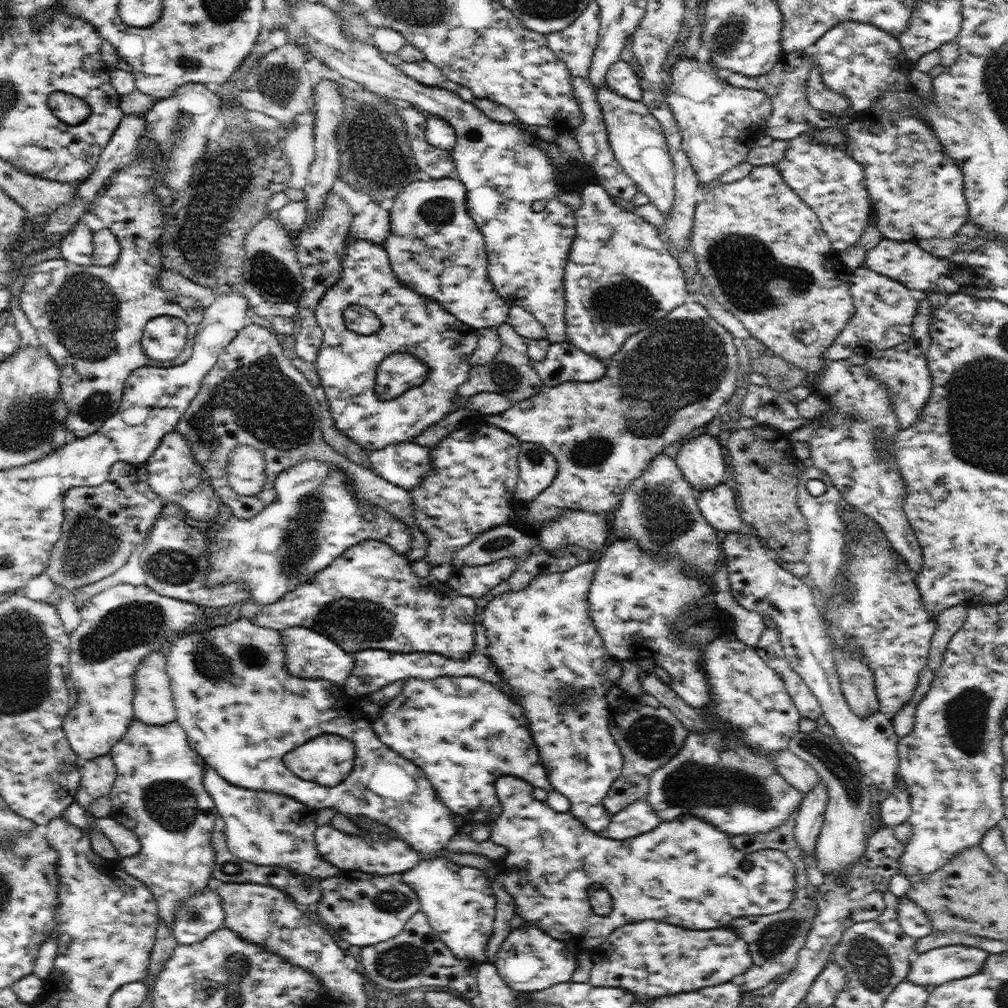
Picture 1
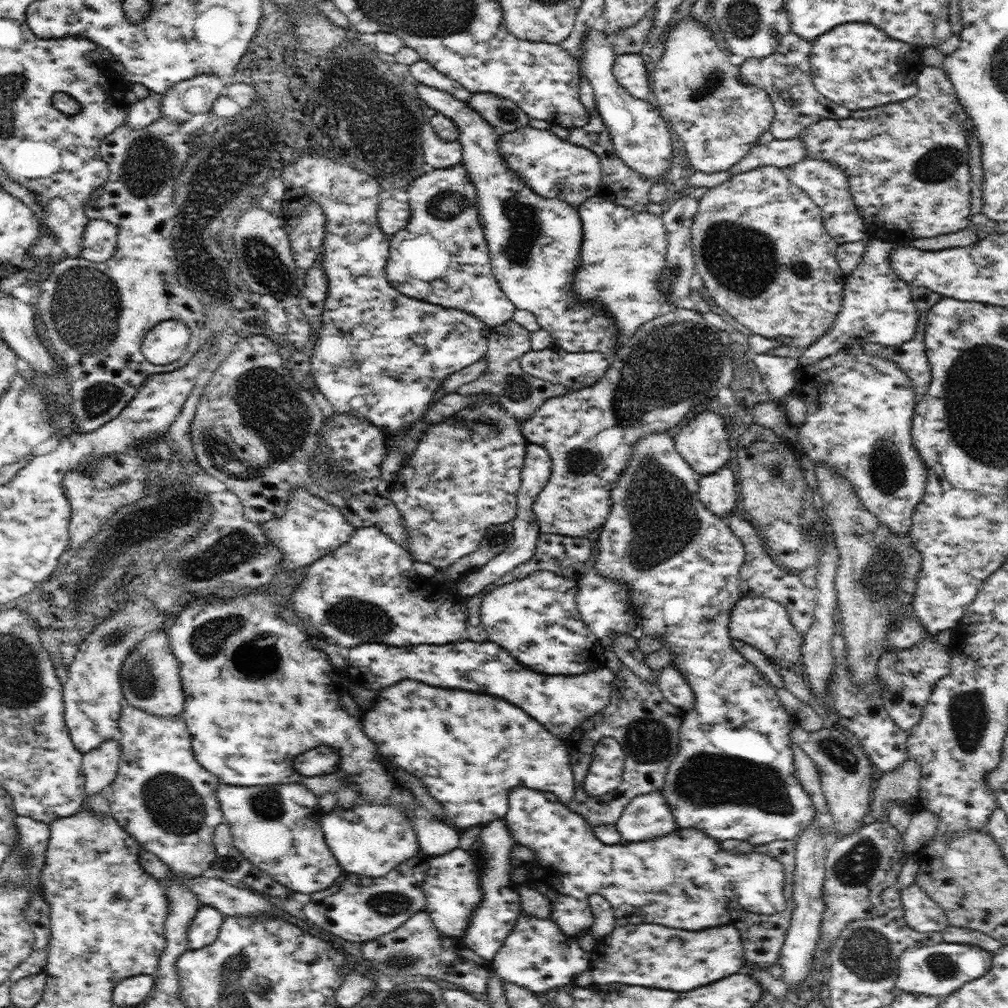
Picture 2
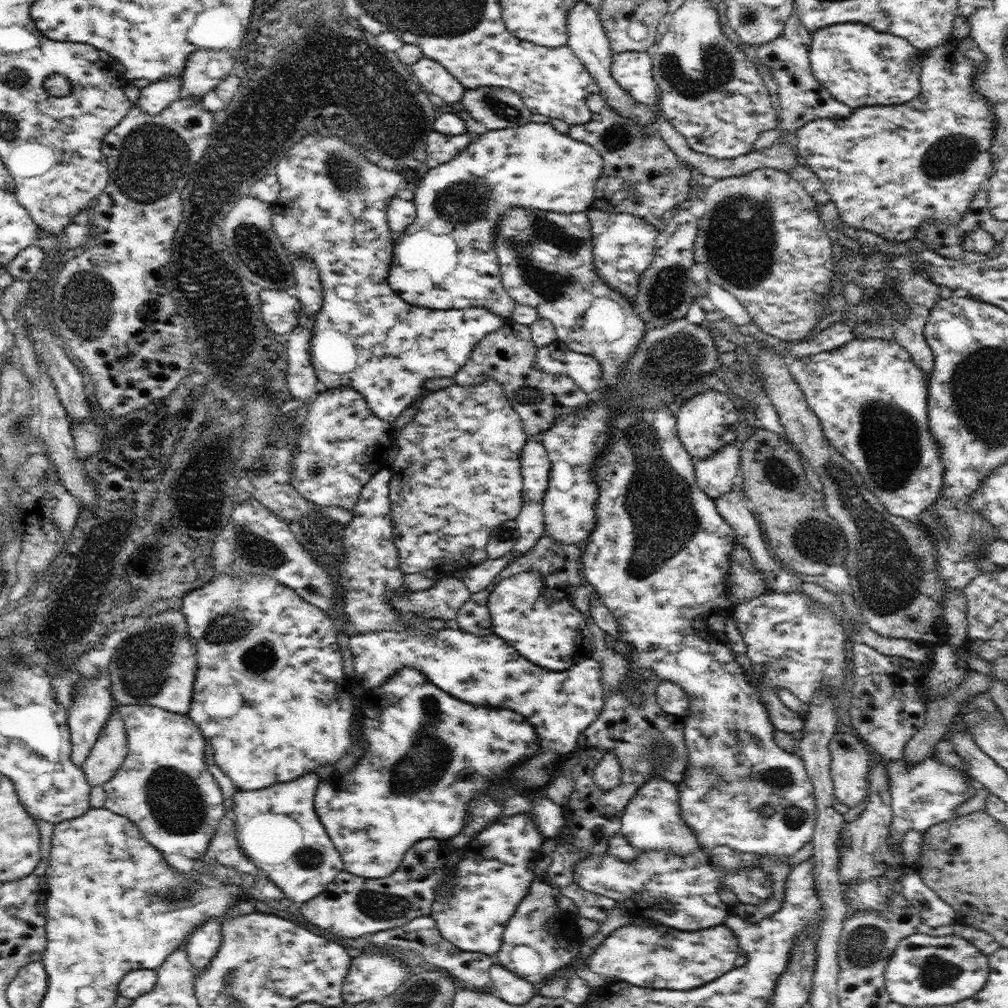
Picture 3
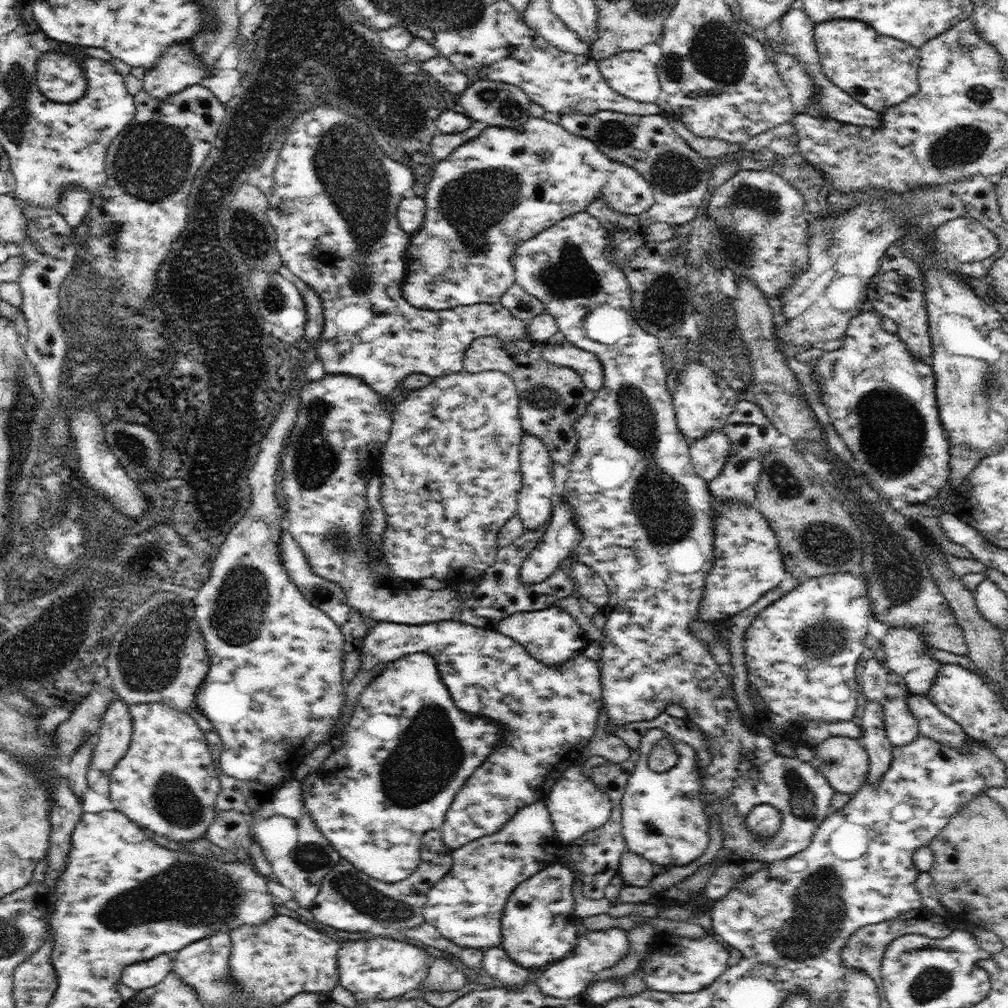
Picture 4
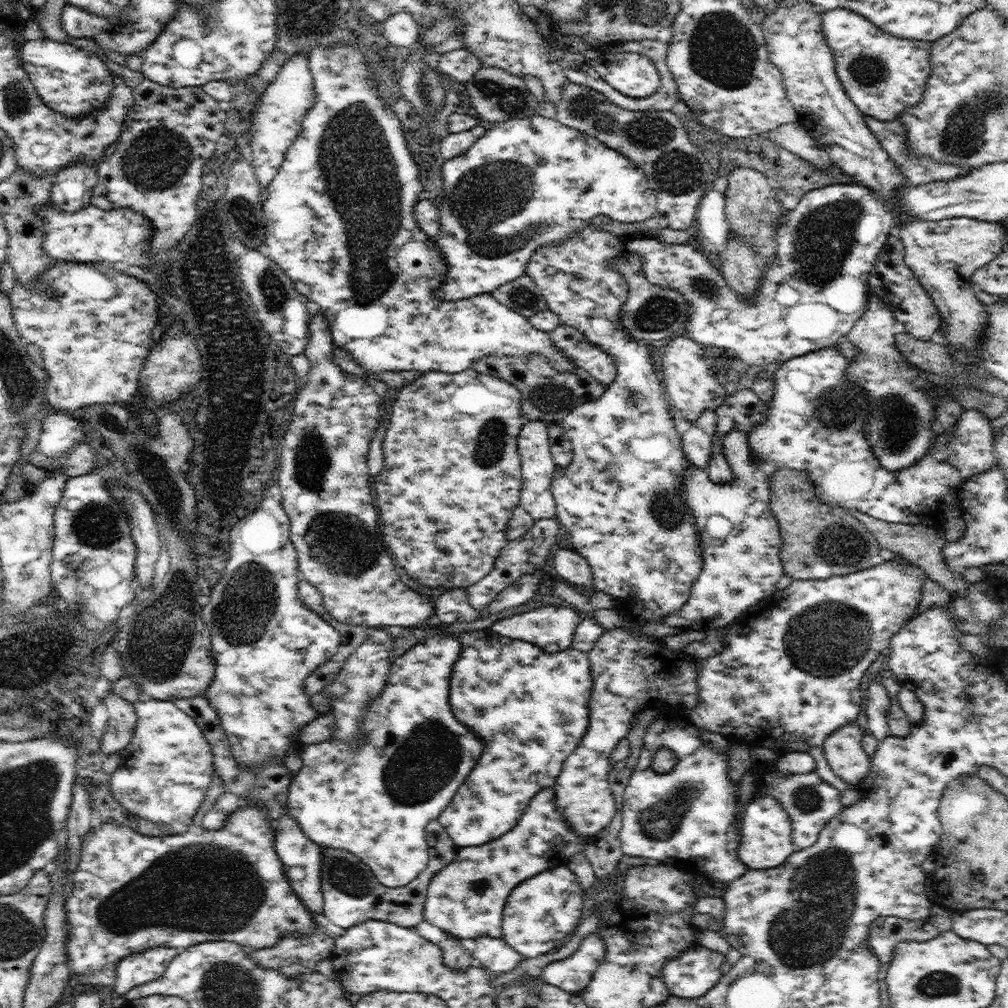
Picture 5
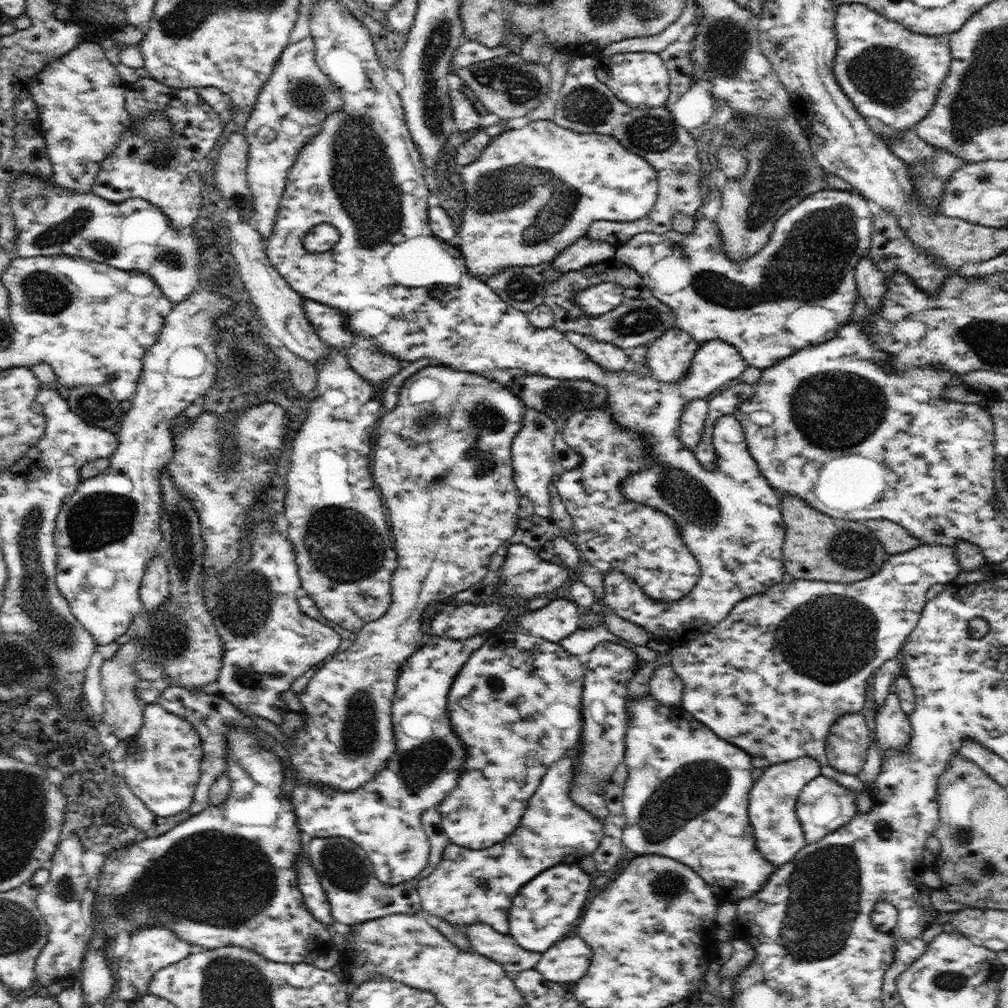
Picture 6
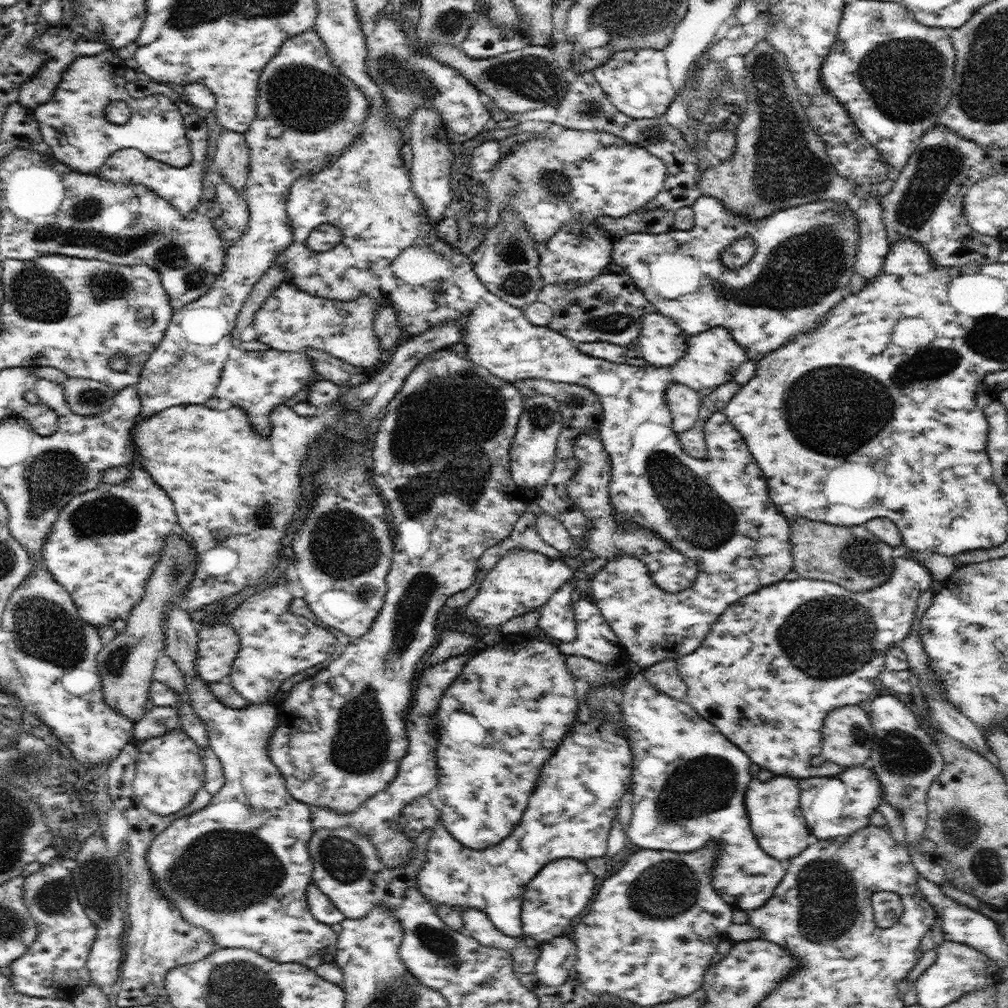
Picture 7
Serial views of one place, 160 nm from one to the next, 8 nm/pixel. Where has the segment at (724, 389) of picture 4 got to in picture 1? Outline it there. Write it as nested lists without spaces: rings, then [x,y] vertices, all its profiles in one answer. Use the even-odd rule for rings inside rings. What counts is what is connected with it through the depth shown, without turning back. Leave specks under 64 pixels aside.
[[[704,433],[692,438],[678,450],[676,462],[682,476],[697,495],[726,478],[726,454],[722,446],[723,439]]]

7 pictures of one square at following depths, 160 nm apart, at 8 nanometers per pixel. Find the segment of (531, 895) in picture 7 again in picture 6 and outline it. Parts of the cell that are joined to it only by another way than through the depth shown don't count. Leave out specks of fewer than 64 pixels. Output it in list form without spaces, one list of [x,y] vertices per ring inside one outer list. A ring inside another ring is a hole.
[[[576,862],[560,863],[537,874],[513,898],[509,910],[509,935],[522,948],[545,953],[553,944],[572,935],[576,922],[591,897],[592,880]]]

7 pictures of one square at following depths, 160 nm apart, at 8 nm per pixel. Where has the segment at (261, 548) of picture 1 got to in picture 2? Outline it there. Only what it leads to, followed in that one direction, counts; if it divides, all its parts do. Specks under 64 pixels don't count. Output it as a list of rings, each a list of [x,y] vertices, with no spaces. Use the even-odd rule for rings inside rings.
[[[297,486],[291,492],[286,512],[280,518],[264,522],[263,529],[268,538],[281,550],[283,558],[279,564],[279,572],[290,572],[293,568],[304,565],[310,566],[342,546],[356,530],[352,524],[346,522],[337,506],[310,494],[303,486]]]

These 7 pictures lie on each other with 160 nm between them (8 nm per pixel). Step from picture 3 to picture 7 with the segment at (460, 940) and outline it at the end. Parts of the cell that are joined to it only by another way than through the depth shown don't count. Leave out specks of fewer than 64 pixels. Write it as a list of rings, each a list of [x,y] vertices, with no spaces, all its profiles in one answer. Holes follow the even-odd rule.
[[[624,678],[624,680],[620,680],[618,684],[595,684],[593,686],[588,685],[588,690],[585,694],[585,703],[590,707],[588,710],[592,714],[590,714],[590,720],[588,722],[580,722],[576,720],[574,722],[573,729],[570,729],[568,734],[564,736],[562,742],[556,748],[556,752],[550,756],[548,760],[544,763],[540,771],[540,780],[538,780],[538,784],[536,784],[536,788],[534,788],[534,792],[530,794],[526,810],[520,819],[520,822],[514,827],[514,830],[510,833],[510,836],[507,836],[502,842],[498,844],[489,846],[488,848],[483,848],[482,850],[474,850],[464,846],[462,843],[459,843],[450,832],[447,831],[447,828],[444,826],[444,823],[438,821],[436,823],[434,832],[432,836],[430,836],[430,840],[427,842],[427,847],[423,852],[423,856],[425,857],[425,863],[421,868],[418,876],[416,877],[416,886],[422,891],[422,894],[434,902],[434,904],[438,905],[446,905],[448,907],[460,907],[464,910],[466,907],[472,907],[478,910],[481,910],[483,913],[488,915],[490,921],[494,924],[495,928],[498,928],[498,931],[502,931],[506,936],[513,937],[524,937],[522,931],[522,920],[521,918],[521,910],[522,910],[522,895],[526,890],[527,883],[530,882],[542,870],[542,867],[545,864],[548,864],[551,860],[561,859],[561,858],[575,858],[581,861],[588,860],[588,858],[600,858],[604,857],[607,849],[607,842],[609,837],[609,832],[611,831],[613,825],[613,818],[618,814],[618,808],[620,806],[620,800],[622,800],[622,796],[624,793],[631,789],[630,786],[630,777],[633,769],[633,754],[629,745],[629,740],[627,739],[627,732],[621,728],[620,718],[622,717],[622,710],[620,710],[621,704],[617,701],[615,697],[616,690],[624,689],[624,686],[627,684],[628,678]]]

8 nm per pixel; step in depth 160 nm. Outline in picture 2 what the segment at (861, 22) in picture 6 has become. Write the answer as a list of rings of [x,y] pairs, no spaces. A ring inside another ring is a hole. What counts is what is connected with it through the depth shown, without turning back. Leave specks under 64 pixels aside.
[[[850,22],[831,28],[812,41],[811,75],[818,92],[851,111],[901,103],[919,91],[917,76],[924,65],[921,49],[888,36],[875,24]]]

